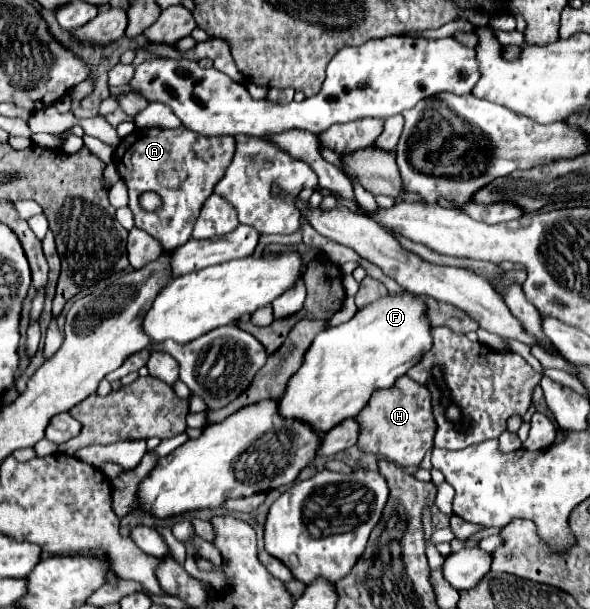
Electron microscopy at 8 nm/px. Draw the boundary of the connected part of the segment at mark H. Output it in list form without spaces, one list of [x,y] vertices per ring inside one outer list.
[[[402,375],[388,389],[378,389],[368,401],[366,409],[358,413],[356,423],[360,425],[358,449],[386,457],[400,467],[418,467],[434,441],[434,417],[430,409],[430,391],[410,377]]]

